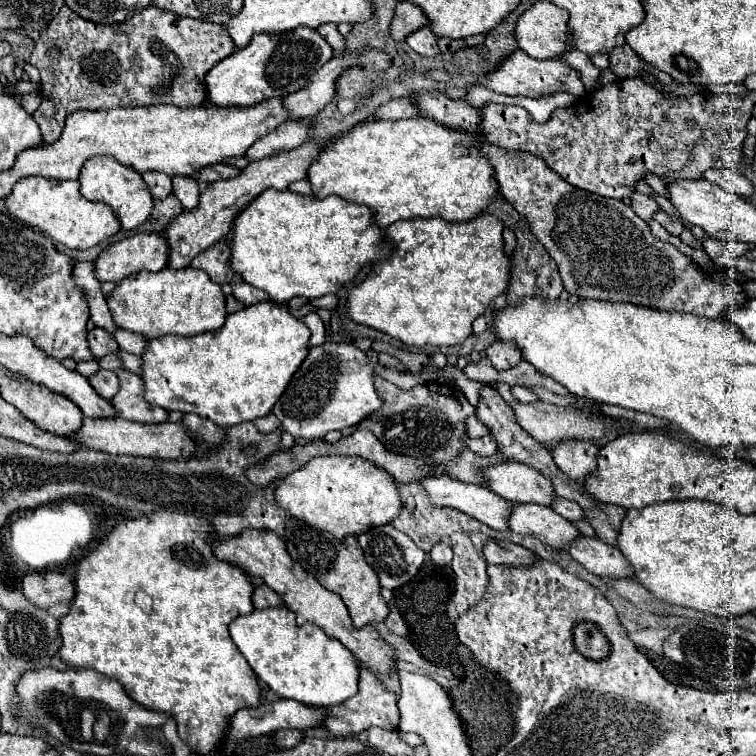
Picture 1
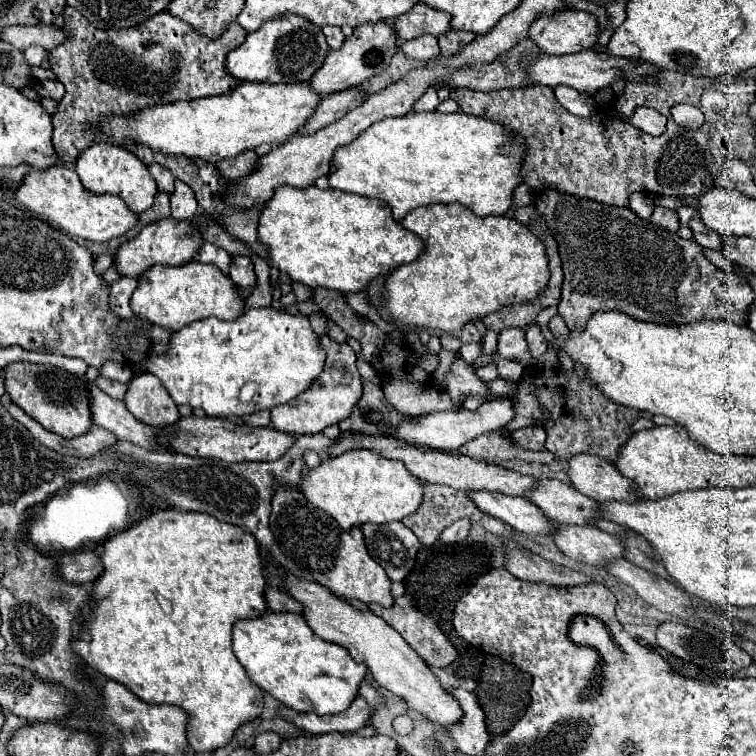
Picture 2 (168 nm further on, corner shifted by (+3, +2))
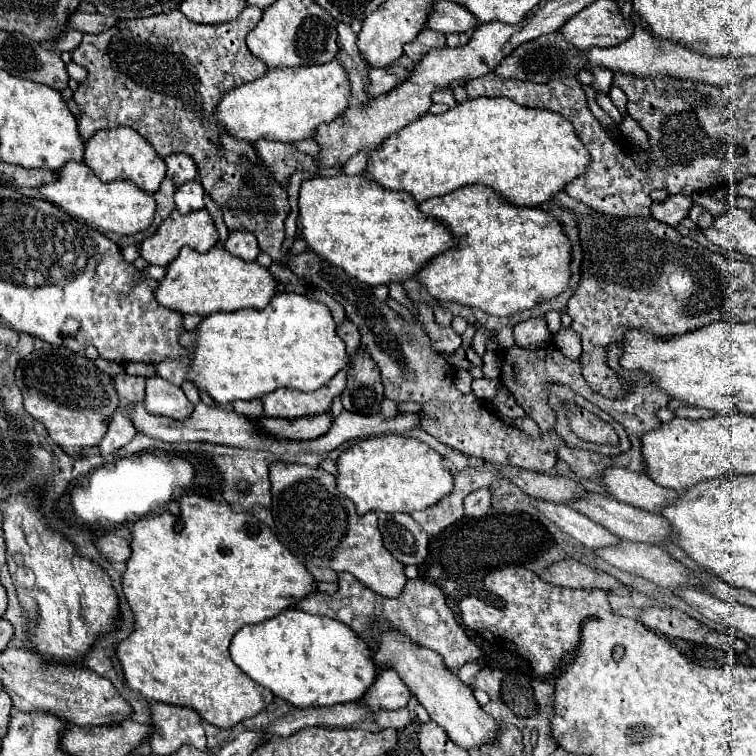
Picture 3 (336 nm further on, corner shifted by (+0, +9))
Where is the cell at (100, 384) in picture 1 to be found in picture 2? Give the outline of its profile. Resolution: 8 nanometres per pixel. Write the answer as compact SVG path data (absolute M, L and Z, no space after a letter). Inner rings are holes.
M98 377L96 379L96 385L106 393L106 395L110 395L112 399L122 399L124 397L124 393L126 393L126 385L122 385L122 383L118 383L118 381L112 381L112 379L106 379L106 377Z

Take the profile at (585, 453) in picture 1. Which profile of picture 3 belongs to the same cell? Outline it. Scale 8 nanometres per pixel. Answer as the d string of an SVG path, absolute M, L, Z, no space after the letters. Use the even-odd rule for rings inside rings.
M607 468L601 482L615 500L647 512L659 512L679 498L675 490L657 486L647 474L631 472L627 468Z

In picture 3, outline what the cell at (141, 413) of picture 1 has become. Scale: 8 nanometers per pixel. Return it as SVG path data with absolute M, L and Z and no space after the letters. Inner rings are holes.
M159 376L147 378L147 396L145 396L145 408L149 414L165 416L171 420L183 420L193 414L195 404L187 400L183 390Z

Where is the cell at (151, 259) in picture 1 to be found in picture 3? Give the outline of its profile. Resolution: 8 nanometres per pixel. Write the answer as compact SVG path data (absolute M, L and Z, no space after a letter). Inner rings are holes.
M173 210L173 214L159 226L159 230L149 236L147 240L143 240L141 244L141 256L149 262L149 264L159 264L159 266L167 266L169 262L173 262L179 254L179 250L183 246L191 246L197 252L207 252L209 248L213 248L219 242L219 234L217 228L209 216L207 210L199 210L199 212L191 212L191 214L179 214L177 210Z

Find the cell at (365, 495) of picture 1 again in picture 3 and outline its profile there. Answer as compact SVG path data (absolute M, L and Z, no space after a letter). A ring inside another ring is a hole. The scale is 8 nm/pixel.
M387 434L387 436L373 436L365 438L357 444L353 444L349 450L341 454L337 460L337 488L341 494L351 498L357 506L357 514L367 514L367 512L415 512L423 510L427 506L433 506L435 502L441 502L453 486L453 474L451 470L443 464L443 456L435 452L429 444L417 440L417 438L407 438L401 434Z

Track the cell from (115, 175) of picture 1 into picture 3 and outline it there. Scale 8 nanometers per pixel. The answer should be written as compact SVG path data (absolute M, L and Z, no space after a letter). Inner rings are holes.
M111 128L111 130L99 130L95 136L87 140L85 148L85 164L103 180L131 180L135 182L143 192L155 194L159 190L161 180L165 178L165 160L155 152L155 148L137 132L131 128Z

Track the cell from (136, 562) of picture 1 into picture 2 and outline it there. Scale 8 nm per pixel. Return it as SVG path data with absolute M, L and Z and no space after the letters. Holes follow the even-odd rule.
M164 509L164 511L156 511L150 517L134 523L132 527L116 533L114 537L110 537L100 553L100 561L104 565L104 573L94 581L94 589L92 589L92 599L90 599L90 607L92 613L88 617L84 617L84 631L90 635L90 641L84 639L76 639L72 641L72 651L82 657L94 671L106 675L108 679L116 679L118 683L124 683L136 697L140 697L146 703L168 703L168 705L176 705L180 709L186 711L188 715L188 723L186 723L186 737L190 747L196 753L208 753L214 749L220 749L224 745L228 745L228 741L232 739L234 731L246 723L256 719L262 713L262 705L264 705L264 691L260 687L254 685L254 681L246 675L244 667L240 665L240 661L236 659L234 651L232 651L232 639L230 639L230 631L234 621L238 619L246 619L246 617L258 617L266 611L266 601L264 601L264 575L262 575L262 559L258 553L258 545L256 539L242 531L240 527L234 527L230 523L222 523L212 515L206 513L184 513L178 509Z

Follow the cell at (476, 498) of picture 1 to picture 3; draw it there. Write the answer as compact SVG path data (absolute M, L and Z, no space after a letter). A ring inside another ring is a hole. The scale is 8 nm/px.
M533 500L533 504L549 518L553 520L561 530L565 530L569 536L577 538L581 544L589 548L607 548L619 544L619 536L607 532L605 526L589 520L583 514L577 514L567 504L555 504L555 502L545 502L545 500Z

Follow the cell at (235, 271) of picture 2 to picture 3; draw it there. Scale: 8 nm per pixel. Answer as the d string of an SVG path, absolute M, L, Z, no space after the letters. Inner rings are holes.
M247 230L229 232L229 238L225 240L225 248L233 256L243 258L245 262L253 262L257 258L257 254L261 252L259 244L257 244L257 238L251 232L247 232Z

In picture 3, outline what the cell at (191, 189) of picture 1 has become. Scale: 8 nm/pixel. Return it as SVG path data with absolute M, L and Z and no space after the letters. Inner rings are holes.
M199 180L185 182L185 184L179 186L177 192L175 192L177 210L179 210L181 214L189 214L189 212L195 212L195 210L205 208L203 196L205 196L205 190L203 190L203 186L201 186Z

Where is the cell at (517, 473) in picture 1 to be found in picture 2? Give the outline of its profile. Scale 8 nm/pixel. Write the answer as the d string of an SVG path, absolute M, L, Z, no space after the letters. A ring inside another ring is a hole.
M538 479L536 485L526 493L526 499L538 505L552 521L588 525L592 519L596 519L598 503L576 491L572 485L556 479Z

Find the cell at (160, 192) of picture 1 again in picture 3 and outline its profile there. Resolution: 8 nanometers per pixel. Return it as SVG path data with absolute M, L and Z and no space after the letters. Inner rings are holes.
M171 154L165 158L167 162L167 178L175 182L175 186L181 186L183 182L197 178L197 166L187 154Z

